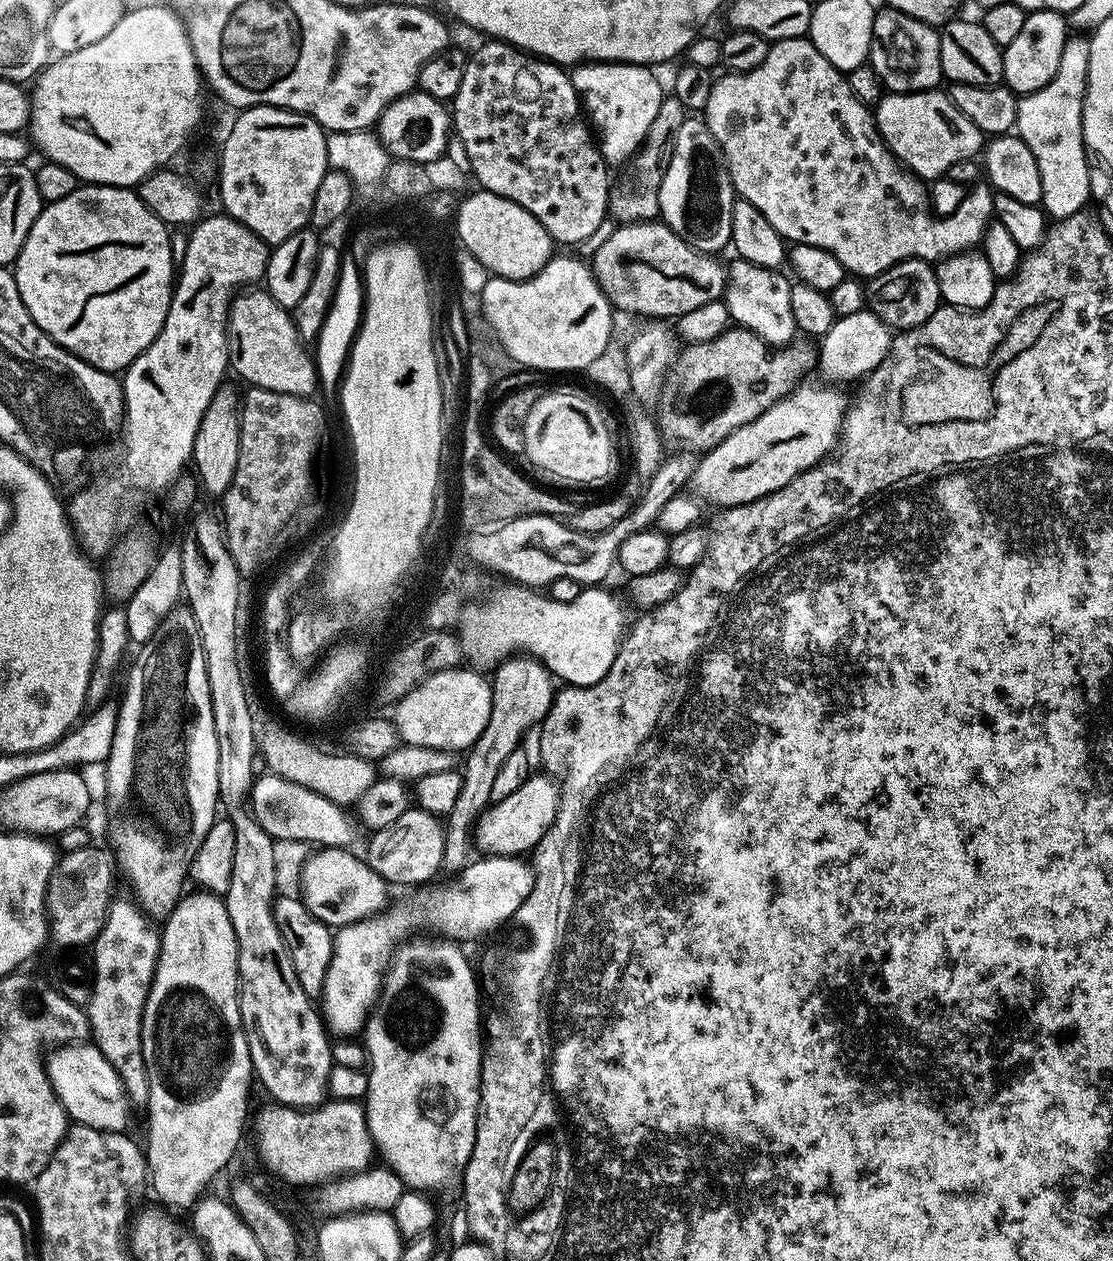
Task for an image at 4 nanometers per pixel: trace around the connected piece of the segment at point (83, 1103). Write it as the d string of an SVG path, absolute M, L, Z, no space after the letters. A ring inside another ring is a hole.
M73 1042L53 1047L47 1053L46 1067L50 1086L69 1121L94 1126L94 1130L103 1132L124 1132L127 1129L130 1111L128 1096L124 1093L118 1074L114 1074L114 1066L102 1058L102 1050L98 1050L95 1044Z

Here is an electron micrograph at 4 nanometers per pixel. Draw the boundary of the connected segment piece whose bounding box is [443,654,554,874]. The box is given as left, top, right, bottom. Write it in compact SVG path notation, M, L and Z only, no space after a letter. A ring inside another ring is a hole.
M517 654L511 660L503 660L491 673L490 683L492 686L490 718L478 742L474 742L463 757L465 760L462 760L458 798L454 801L454 810L450 810L446 817L443 867L449 868L449 873L452 874L459 872L470 863L470 855L474 850L474 840L471 834L484 809L493 803L494 778L498 778L498 770L502 768L502 762L517 751L521 745L519 744L520 738L526 732L532 727L533 731L543 724L554 695L552 673L539 660L523 654Z

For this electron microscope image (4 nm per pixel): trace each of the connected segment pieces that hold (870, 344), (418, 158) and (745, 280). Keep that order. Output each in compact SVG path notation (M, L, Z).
M873 312L838 316L830 330L818 344L818 372L825 376L832 386L844 386L851 380L863 381L886 358L892 345L893 329L889 328Z
M419 90L410 91L384 108L378 121L378 135L380 144L389 157L414 163L428 163L445 155L450 135L449 109L430 94Z
M739 258L733 259L733 261L733 264L729 263L726 268L724 294L722 297L725 306L728 307L729 317L739 327L749 328L754 335L765 340L769 346L783 346L793 343L795 336L792 335L797 335L798 332L794 322L794 314L790 310L790 290L792 289L793 281L787 275L784 277L783 271L775 268L758 266L754 262L746 262Z

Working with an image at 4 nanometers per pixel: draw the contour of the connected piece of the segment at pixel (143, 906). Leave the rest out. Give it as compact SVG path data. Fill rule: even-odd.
M187 606L172 608L161 619L160 624L153 630L153 636L142 644L132 669L128 672L128 681L124 684L124 700L119 701L120 713L118 726L114 730L114 746L110 750L104 772L104 804L108 807L108 844L110 855L115 867L128 879L132 887L135 903L144 916L160 922L176 908L182 893L185 891L184 879L189 879L192 863L206 838L206 834L218 819L218 734L214 734L214 710L210 702L210 678L206 674L206 654L202 646L202 638L198 630L198 622Z

